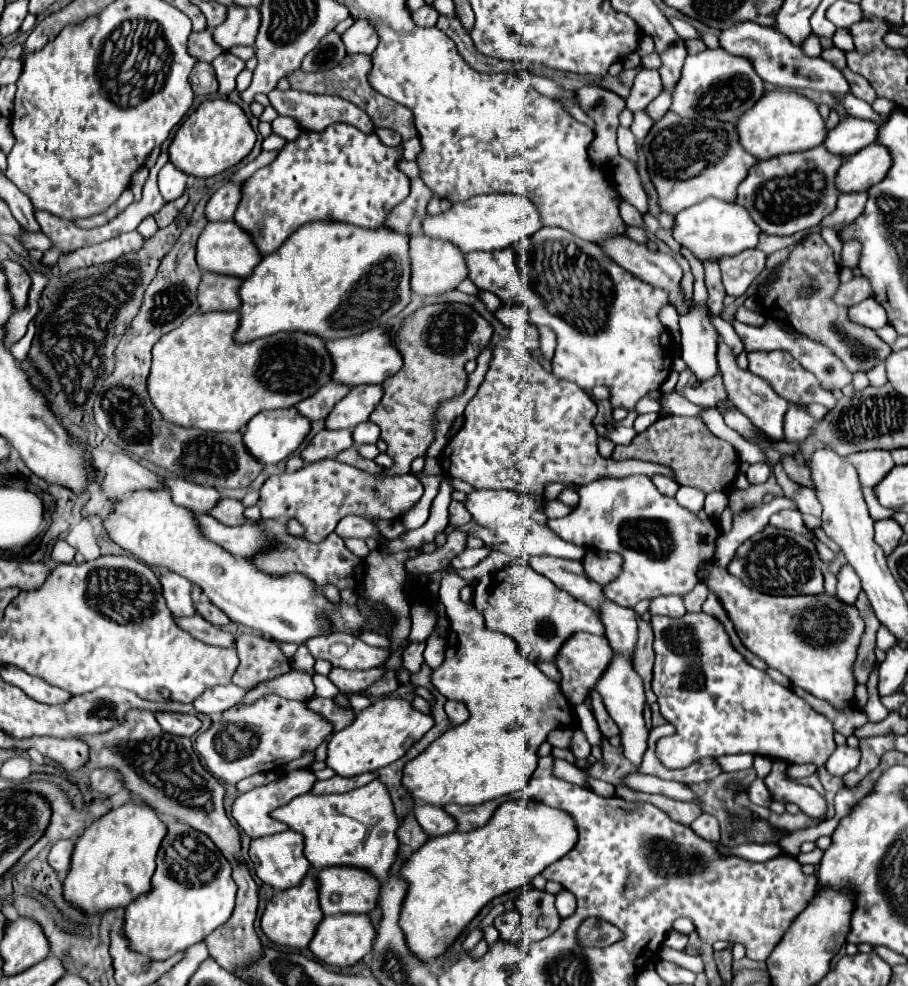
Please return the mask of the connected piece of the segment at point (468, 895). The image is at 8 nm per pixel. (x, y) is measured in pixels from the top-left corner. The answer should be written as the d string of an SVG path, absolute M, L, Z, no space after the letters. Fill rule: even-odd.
M533 800L503 802L491 820L473 832L449 832L445 836L429 838L415 854L403 862L397 872L397 876L407 882L407 892L399 914L399 928L403 930L409 952L423 964L433 964L457 942L457 938L465 932L469 922L479 914L483 906L509 890L523 888L537 874L541 874L543 868L563 858L575 846L575 842L577 830L571 816L563 810L549 808Z

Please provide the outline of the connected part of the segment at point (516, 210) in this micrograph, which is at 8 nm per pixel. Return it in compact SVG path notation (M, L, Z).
M483 194L469 198L467 202L453 204L449 210L423 218L423 234L429 238L443 238L461 252L473 250L503 250L513 242L535 234L541 228L537 208L525 198L515 194Z

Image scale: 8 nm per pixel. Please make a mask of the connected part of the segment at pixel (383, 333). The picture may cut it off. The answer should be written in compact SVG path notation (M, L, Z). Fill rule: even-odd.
M375 328L351 338L327 342L327 352L331 354L333 360L331 380L345 386L359 386L359 384L381 384L385 378L393 376L403 366L403 360L399 352L391 346L391 338L387 334L389 334L387 328Z

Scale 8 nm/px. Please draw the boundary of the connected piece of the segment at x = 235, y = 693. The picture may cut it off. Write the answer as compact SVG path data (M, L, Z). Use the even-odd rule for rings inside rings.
M227 684L227 686L217 686L217 688L211 688L207 692L203 692L195 702L195 710L197 712L203 712L203 714L221 714L223 710L239 704L247 692L251 692L253 688L247 688L243 690L241 686L235 686L235 684Z

